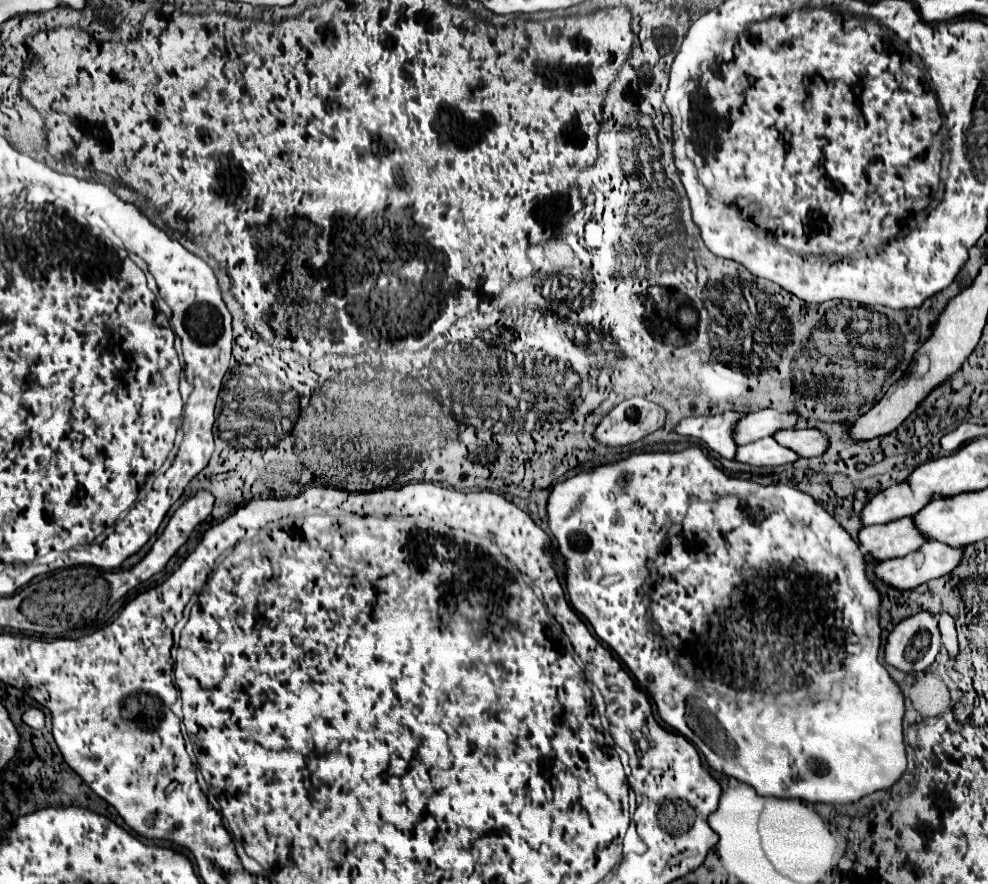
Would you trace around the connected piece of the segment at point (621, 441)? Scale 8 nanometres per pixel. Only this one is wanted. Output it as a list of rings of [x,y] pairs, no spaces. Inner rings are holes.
[[[630,398],[618,404],[596,428],[596,440],[606,446],[632,444],[664,426],[666,408],[646,398]]]

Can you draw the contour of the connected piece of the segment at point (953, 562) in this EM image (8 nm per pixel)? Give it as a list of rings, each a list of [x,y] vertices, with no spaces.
[[[932,540],[926,542],[922,548],[918,548],[916,552],[910,552],[908,556],[880,562],[874,574],[894,588],[910,590],[928,580],[950,574],[954,568],[962,564],[964,550],[966,546],[954,548],[950,544]]]

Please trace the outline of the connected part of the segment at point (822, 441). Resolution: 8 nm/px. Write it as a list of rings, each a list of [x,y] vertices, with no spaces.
[[[818,428],[782,430],[782,432],[778,432],[776,440],[780,444],[784,444],[786,448],[792,448],[794,452],[798,452],[800,456],[806,456],[806,458],[822,456],[830,448],[828,434],[822,432],[822,430],[818,430]]]

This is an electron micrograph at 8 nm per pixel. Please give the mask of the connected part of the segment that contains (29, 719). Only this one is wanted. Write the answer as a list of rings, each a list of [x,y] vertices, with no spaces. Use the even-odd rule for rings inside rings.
[[[38,708],[26,710],[24,716],[22,716],[22,720],[24,720],[24,724],[28,724],[30,728],[38,728],[38,730],[44,728],[44,712],[38,710]]]

